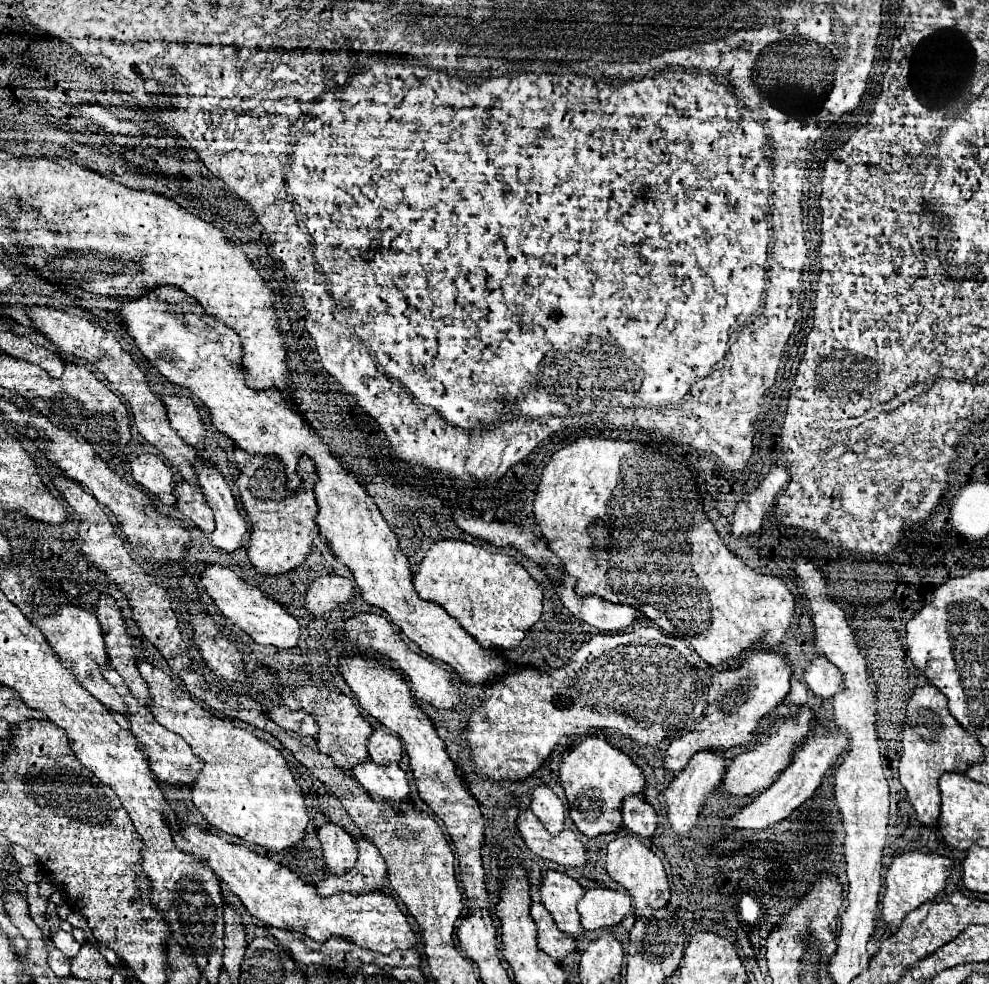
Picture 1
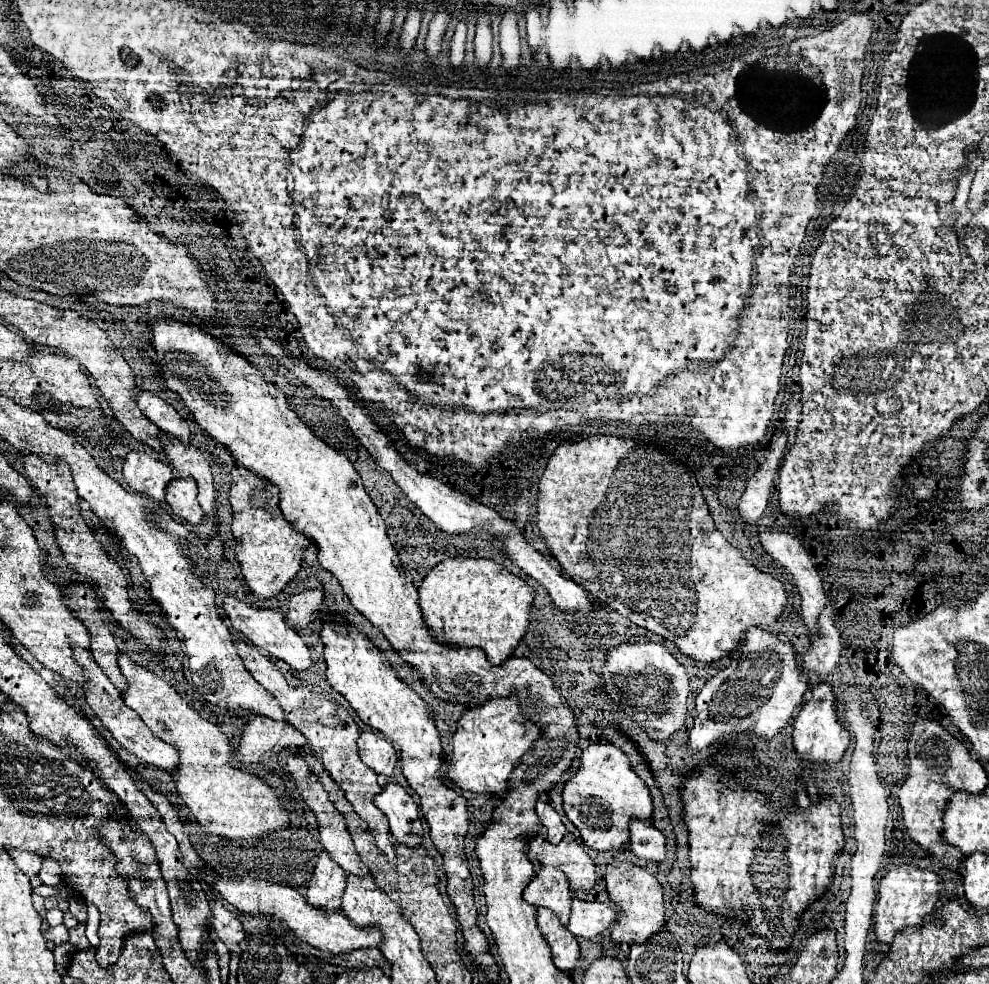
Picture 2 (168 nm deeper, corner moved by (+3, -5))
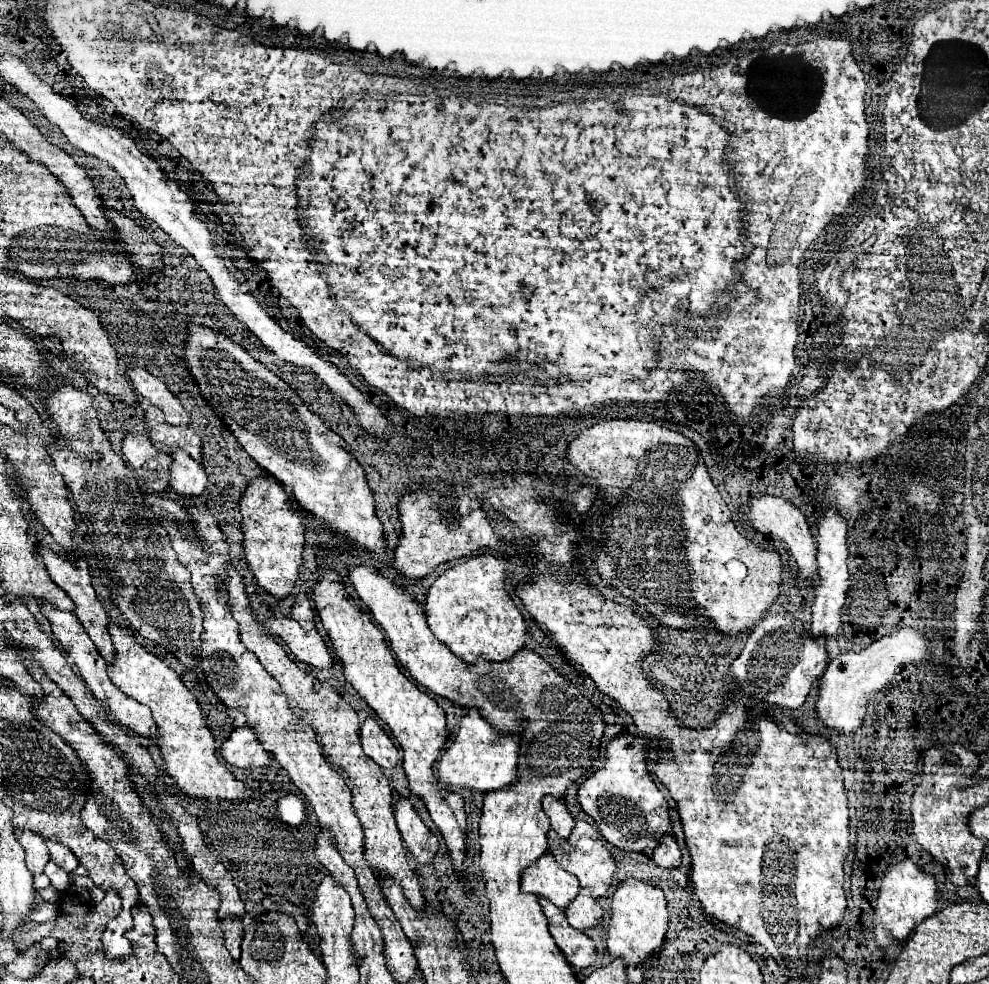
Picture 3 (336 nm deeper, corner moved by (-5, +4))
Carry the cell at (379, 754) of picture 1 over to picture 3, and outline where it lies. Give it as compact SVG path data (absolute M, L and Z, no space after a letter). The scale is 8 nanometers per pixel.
M364 721L360 727L360 741L364 753L376 761L382 769L392 769L398 763L398 749L384 733L384 729L374 721Z

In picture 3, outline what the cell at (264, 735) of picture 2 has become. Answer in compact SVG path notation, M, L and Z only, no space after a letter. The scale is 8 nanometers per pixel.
M248 725L230 733L230 737L220 747L220 755L228 765L234 765L238 769L262 767L272 759L270 753L258 745L258 737L254 737L254 731Z

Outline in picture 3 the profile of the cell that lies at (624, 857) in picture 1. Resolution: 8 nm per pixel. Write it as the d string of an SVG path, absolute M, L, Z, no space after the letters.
M626 879L612 895L612 917L608 927L608 953L612 959L622 959L626 967L642 965L662 945L668 929L666 897L660 889L638 879Z

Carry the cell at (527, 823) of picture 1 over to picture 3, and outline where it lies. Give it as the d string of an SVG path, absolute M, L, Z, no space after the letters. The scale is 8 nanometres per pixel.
M576 821L576 827L568 839L558 837L558 849L566 851L566 869L576 869L580 887L588 887L596 899L600 899L608 893L614 873L616 873L616 863L604 843L602 833L594 825L590 825L586 821Z

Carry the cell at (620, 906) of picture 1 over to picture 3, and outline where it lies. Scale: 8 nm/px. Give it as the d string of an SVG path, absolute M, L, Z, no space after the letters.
M580 889L580 893L576 895L574 901L568 903L568 907L562 909L568 923L578 929L578 931L586 931L592 929L600 923L602 919L602 907L600 903L592 897L590 889Z

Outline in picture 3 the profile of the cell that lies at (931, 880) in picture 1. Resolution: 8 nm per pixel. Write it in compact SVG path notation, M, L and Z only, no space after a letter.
M912 861L896 863L882 879L874 909L874 937L878 947L886 949L890 943L902 943L910 933L936 911L936 881L932 875L920 871Z

